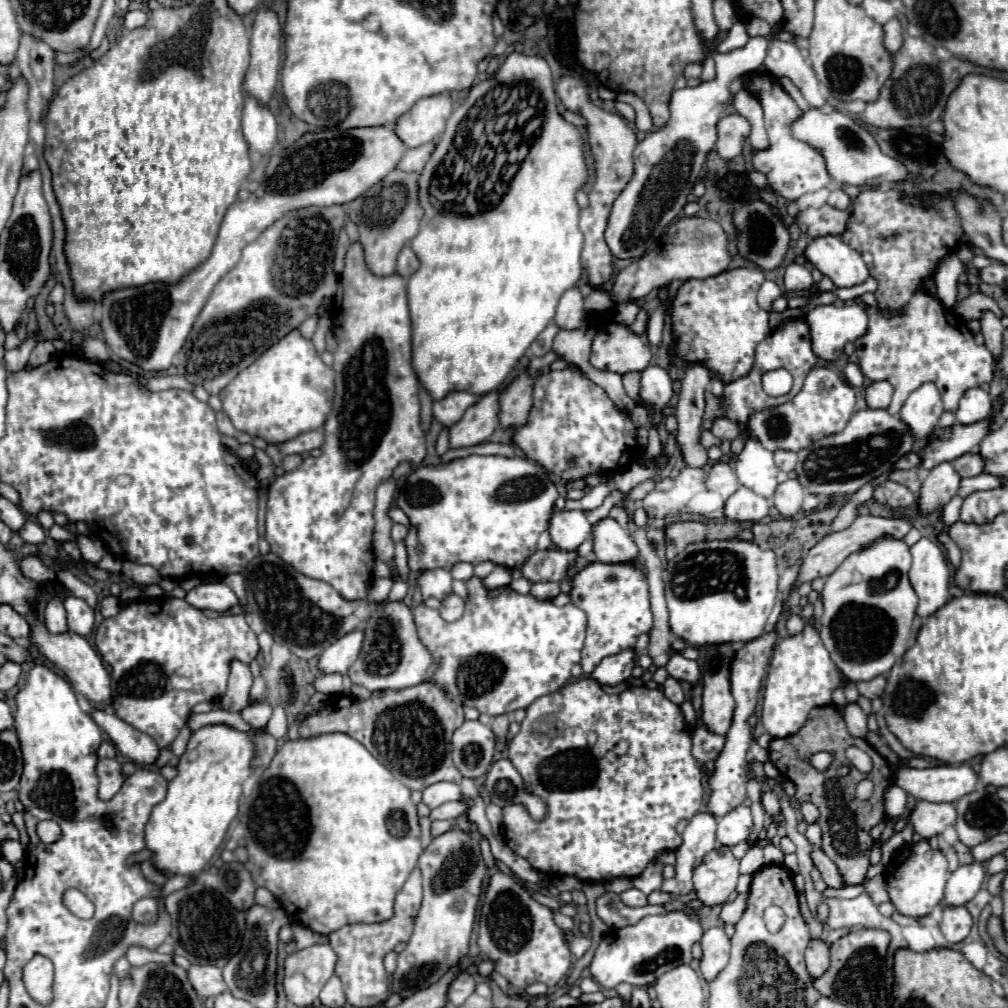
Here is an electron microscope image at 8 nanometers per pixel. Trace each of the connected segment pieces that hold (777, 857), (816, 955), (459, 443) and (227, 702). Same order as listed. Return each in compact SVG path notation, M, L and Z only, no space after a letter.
M768 844L763 848L764 864L782 865L784 863L784 854L781 849L773 844Z
M812 940L806 950L806 966L812 978L822 976L828 970L828 944L824 940Z
M490 392L482 396L460 422L450 426L450 448L468 448L484 444L490 434L494 432L498 420L496 420L496 396L498 392Z
M232 664L228 690L220 698L220 708L228 712L242 712L250 706L250 688L252 688L252 674L246 664Z

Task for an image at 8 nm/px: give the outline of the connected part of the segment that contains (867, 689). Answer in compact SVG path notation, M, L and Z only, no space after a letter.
M876 676L874 680L870 680L870 682L858 682L856 686L858 686L860 696L864 696L868 700L874 700L874 698L878 698L882 694L882 690L886 686L886 678L884 676Z

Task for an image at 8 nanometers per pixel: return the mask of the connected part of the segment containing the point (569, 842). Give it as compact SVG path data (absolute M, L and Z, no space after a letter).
M582 678L582 680L570 682L564 688L560 688L558 692L542 696L540 700L530 704L526 708L526 718L522 722L520 732L508 744L508 758L514 764L514 768L522 774L526 788L530 792L536 792L538 796L542 796L548 802L548 816L544 822L534 822L520 806L504 808L504 840L506 840L506 844L516 854L526 858L536 870L540 870L544 874L560 874L560 876L566 874L566 876L576 876L584 882L602 882L602 880L618 878L618 876L636 878L662 852L678 850L682 844L682 836L676 832L676 826L680 820L690 820L696 812L700 812L702 800L704 800L702 780L708 772L708 766L704 762L698 762L692 756L692 738L686 728L686 720L684 720L680 706L670 702L660 688L638 686L638 688L626 688L620 694L606 694L602 690L602 686L592 678Z

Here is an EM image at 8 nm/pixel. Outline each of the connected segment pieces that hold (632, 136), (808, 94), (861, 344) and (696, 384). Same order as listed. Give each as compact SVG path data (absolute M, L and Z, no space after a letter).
M564 76L556 82L556 94L562 100L564 108L570 112L576 112L580 116L586 118L588 126L588 144L592 150L592 158L594 158L594 184L590 190L590 204L586 208L580 210L580 230L584 234L584 250L582 250L582 268L586 270L586 278L588 284L594 288L600 288L602 284L610 282L614 276L614 254L610 252L606 240L604 240L604 232L608 226L608 218L612 212L612 204L616 202L616 198L620 196L620 192L626 188L626 184L632 180L634 176L634 148L638 144L636 132L634 128L620 116L614 112L606 112L600 106L594 106L588 100L588 92L584 88L584 84L578 78L570 78Z
M772 40L768 46L768 56L764 60L764 66L776 78L784 78L784 76L790 78L800 88L800 92L804 94L804 98L812 108L828 106L828 98L820 88L820 82L816 80L810 62L802 58L802 54L794 44Z
M918 290L908 304L890 314L870 308L868 336L854 342L858 348L858 366L872 382L886 380L894 386L894 398L888 406L890 414L898 414L904 400L926 382L936 384L940 390L944 410L956 410L966 390L994 378L992 352L986 346L976 346L964 318L956 316L950 322L950 316L952 312L938 298L924 290Z
M704 362L688 364L682 378L682 390L676 406L676 418L678 418L676 440L682 448L688 466L704 466L708 462L706 448L702 448L700 444L700 432L706 404L704 388L710 382L710 378L712 372L706 368Z

